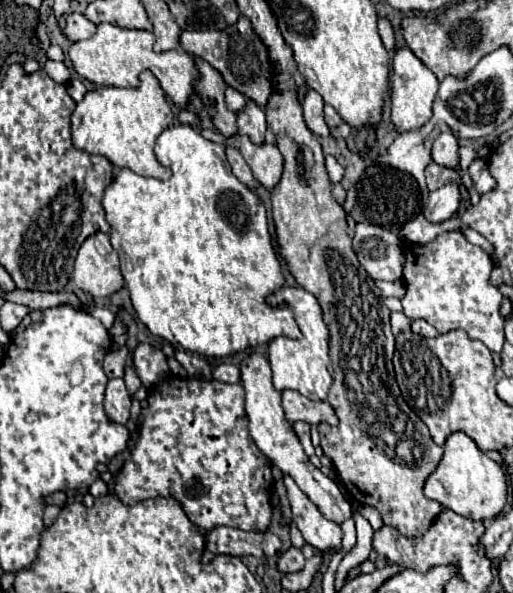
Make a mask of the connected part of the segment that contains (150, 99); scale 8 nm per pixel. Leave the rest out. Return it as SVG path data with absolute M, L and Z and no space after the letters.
M144 70L138 88L98 86L88 92L72 112L72 142L78 150L108 158L116 168L130 168L140 176L168 180L170 170L156 160L154 142L172 120L174 114L158 78L154 78L150 70Z

